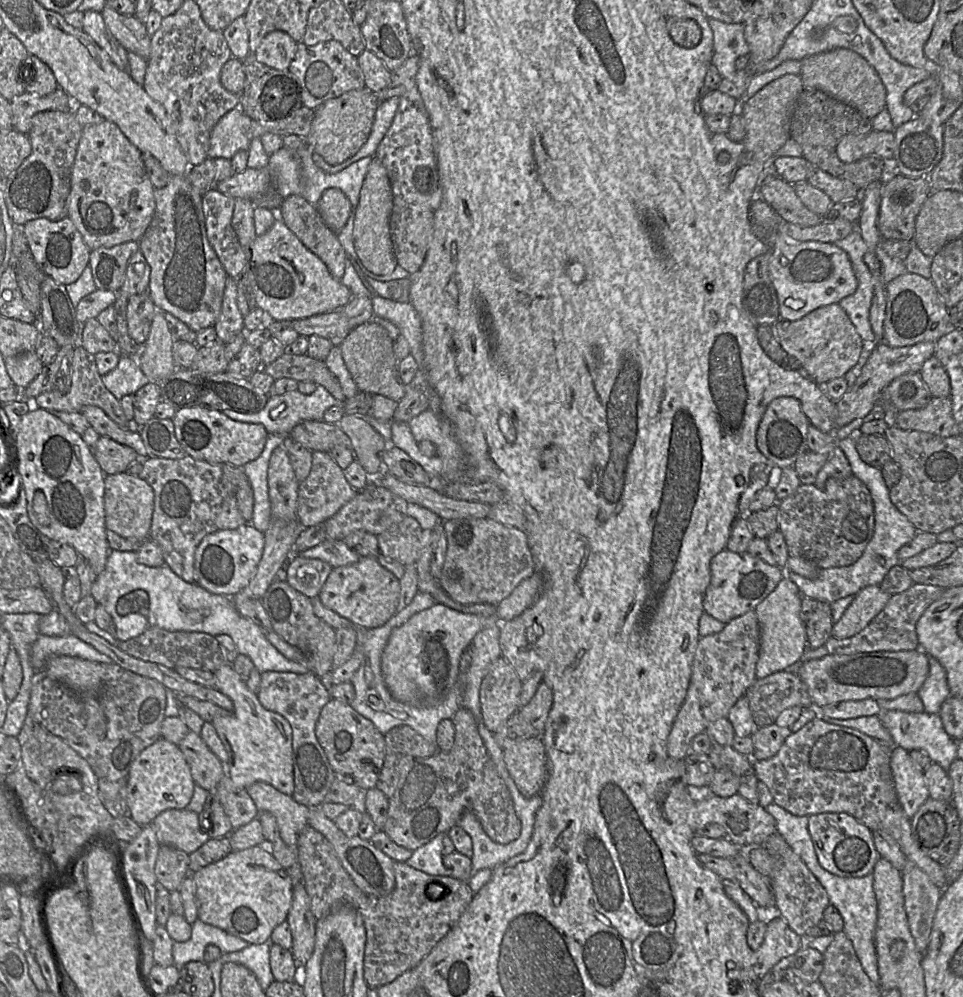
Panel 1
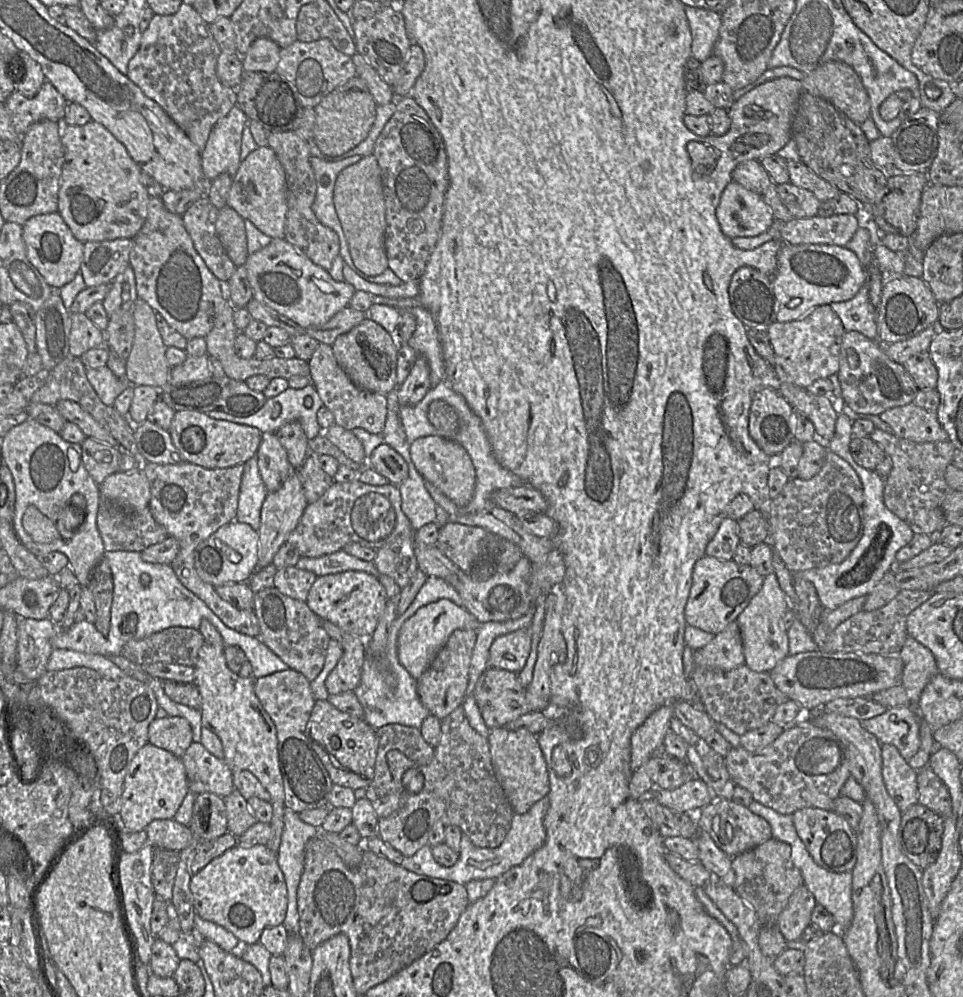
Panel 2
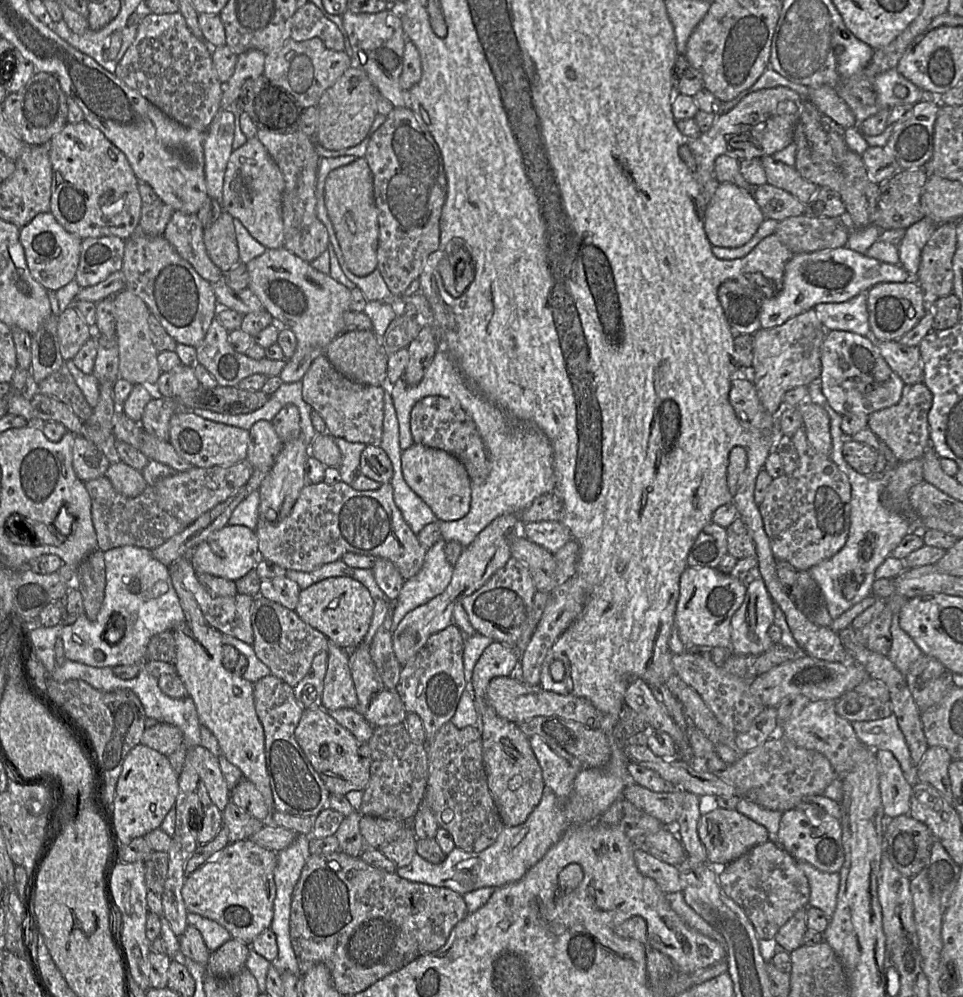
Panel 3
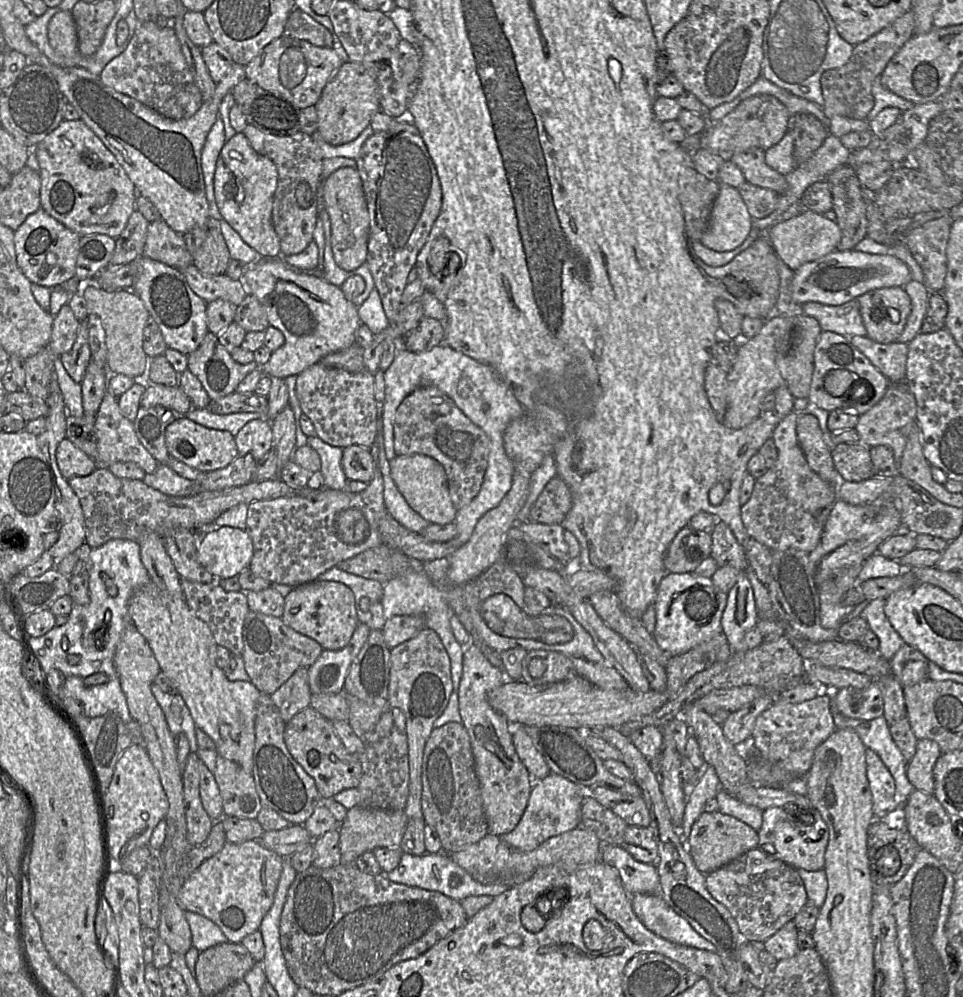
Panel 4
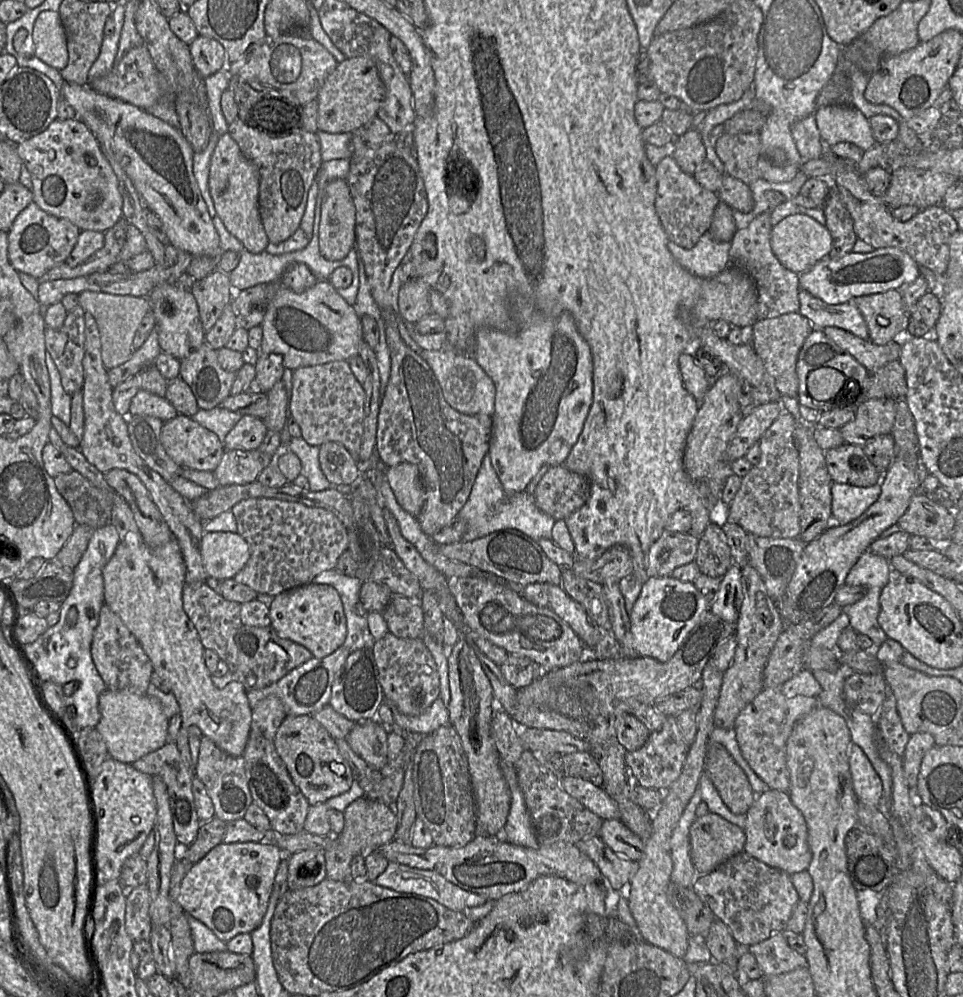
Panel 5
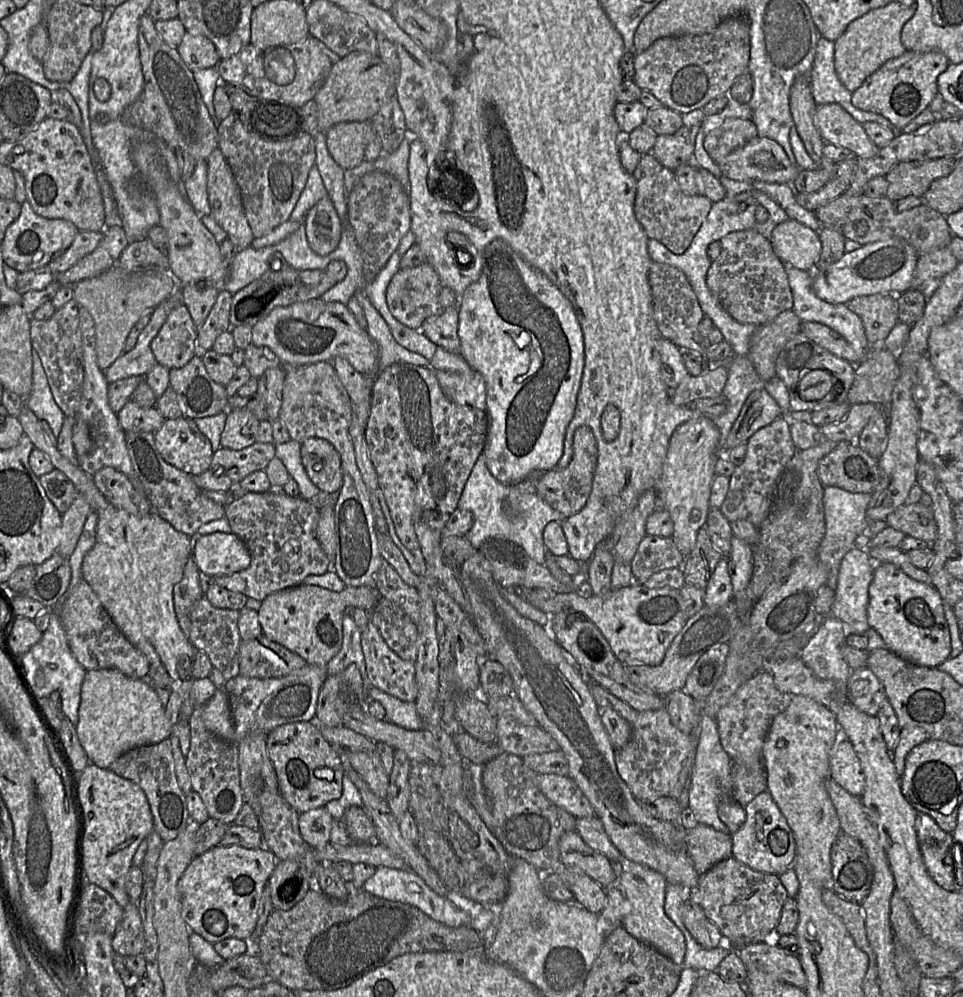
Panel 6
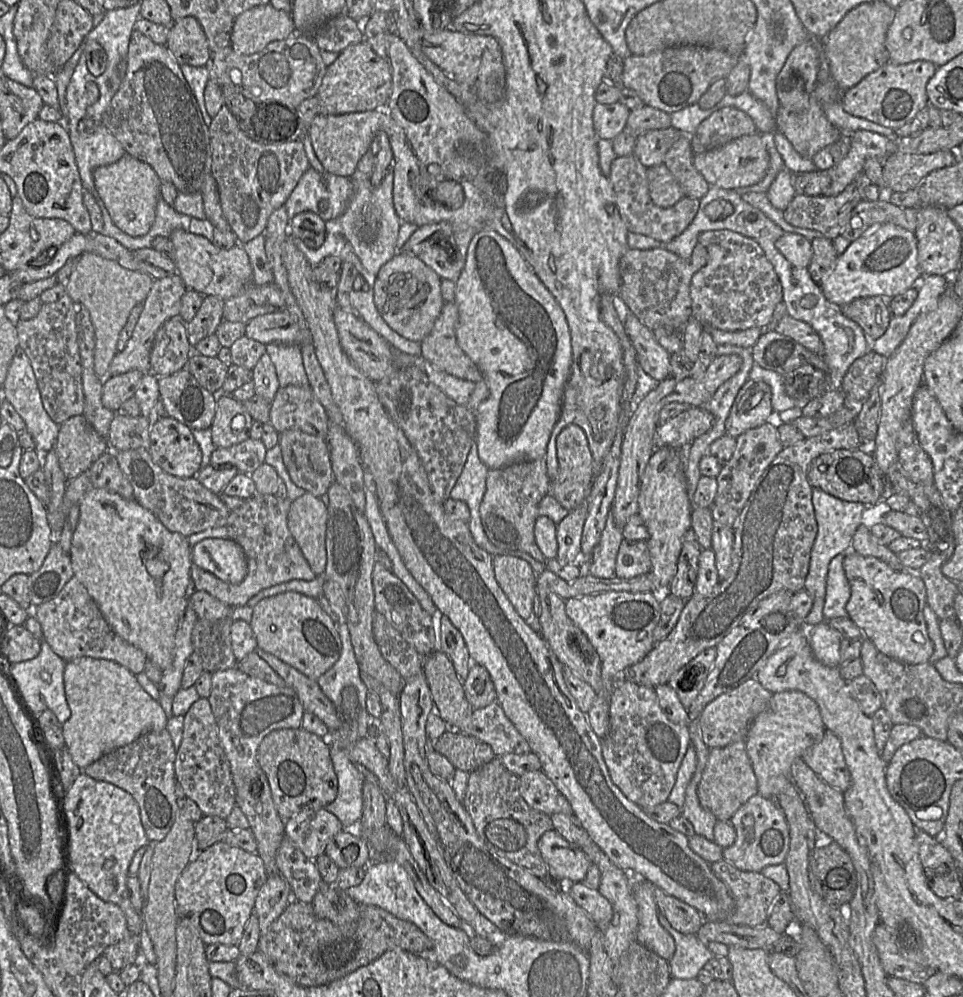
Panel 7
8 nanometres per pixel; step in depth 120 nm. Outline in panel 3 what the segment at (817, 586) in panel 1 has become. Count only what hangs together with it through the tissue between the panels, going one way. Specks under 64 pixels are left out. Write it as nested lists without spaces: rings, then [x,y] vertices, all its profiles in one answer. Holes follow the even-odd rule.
[[[829,405],[823,406],[830,417],[832,451],[830,457],[844,472],[851,485],[850,529],[845,545],[834,556],[808,569],[809,574],[819,585],[826,608],[832,619],[839,617],[853,605],[871,595],[876,580],[874,572],[882,564],[901,540],[909,533],[922,532],[922,526],[911,526],[901,515],[887,510],[881,503],[881,494],[886,486],[886,476],[865,476],[852,469],[844,460],[842,449],[848,437],[841,429],[842,415]]]

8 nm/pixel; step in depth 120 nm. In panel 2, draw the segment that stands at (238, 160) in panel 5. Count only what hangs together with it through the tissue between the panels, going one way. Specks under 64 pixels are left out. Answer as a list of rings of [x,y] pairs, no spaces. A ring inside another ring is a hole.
[[[269,146],[258,147],[241,161],[228,192],[227,206],[270,238],[284,238],[287,215],[286,179],[279,159]]]

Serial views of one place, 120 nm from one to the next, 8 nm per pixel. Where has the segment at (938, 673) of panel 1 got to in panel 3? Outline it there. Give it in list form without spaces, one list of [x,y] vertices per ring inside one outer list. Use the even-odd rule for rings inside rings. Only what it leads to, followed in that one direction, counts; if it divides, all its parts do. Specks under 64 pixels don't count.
[[[894,616],[892,619],[890,632],[892,644],[887,653],[887,657],[905,676],[911,665],[923,654],[923,652],[915,644],[913,639],[901,629],[897,616]]]

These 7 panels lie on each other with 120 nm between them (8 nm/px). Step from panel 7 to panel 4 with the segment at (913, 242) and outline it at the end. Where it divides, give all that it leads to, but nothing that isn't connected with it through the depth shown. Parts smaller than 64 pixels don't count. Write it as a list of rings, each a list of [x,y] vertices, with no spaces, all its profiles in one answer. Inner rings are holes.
[[[857,250],[834,251],[802,264],[793,274],[791,294],[795,302],[841,305],[877,288],[904,287],[912,275],[909,267],[893,254],[872,254]]]

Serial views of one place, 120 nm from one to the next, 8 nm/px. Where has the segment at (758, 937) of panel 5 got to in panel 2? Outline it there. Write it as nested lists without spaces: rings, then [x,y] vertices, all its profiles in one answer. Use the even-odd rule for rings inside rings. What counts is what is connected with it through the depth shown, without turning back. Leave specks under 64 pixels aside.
[[[771,838],[766,842],[732,857],[727,875],[717,878],[731,887],[755,911],[761,926],[774,925],[790,896],[804,884],[802,874],[792,860],[790,846]]]

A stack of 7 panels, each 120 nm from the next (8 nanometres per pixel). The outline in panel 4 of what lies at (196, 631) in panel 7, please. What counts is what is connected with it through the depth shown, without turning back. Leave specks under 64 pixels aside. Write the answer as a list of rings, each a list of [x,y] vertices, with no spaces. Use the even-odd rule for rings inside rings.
[[[184,578],[181,579],[181,588],[187,605],[197,618],[208,625],[217,645],[227,648],[232,656],[242,655],[243,624],[250,612],[245,591],[227,592],[216,582],[205,584]]]

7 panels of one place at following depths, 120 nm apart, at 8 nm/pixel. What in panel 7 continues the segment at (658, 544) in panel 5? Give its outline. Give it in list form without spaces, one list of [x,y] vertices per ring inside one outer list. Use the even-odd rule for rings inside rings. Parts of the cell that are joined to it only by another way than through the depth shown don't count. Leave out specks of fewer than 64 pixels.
[[[623,539],[616,557],[616,576],[632,578],[646,574],[650,569],[651,560],[646,540]]]

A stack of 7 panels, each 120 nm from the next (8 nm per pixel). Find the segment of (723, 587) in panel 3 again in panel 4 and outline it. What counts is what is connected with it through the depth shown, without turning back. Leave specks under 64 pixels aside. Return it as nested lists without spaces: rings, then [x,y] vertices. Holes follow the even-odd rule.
[[[693,572],[669,573],[660,582],[653,607],[655,627],[652,636],[667,654],[675,656],[687,652],[694,646],[713,640],[716,642],[716,662],[724,662],[732,655],[721,626],[721,617],[727,603],[727,593],[717,589],[711,578]]]

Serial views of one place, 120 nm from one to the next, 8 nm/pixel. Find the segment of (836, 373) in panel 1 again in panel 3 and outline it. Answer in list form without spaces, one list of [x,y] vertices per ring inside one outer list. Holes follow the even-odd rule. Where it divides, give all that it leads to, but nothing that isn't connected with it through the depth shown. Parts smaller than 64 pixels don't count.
[[[814,309],[796,315],[782,325],[759,329],[753,334],[753,383],[764,408],[777,415],[784,394],[799,386],[808,386],[821,375],[821,347],[827,331]]]

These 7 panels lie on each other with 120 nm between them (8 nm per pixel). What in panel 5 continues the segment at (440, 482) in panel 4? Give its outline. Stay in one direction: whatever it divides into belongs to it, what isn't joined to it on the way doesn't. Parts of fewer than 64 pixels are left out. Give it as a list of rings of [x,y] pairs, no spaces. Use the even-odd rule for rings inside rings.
[[[403,462],[385,469],[386,479],[400,507],[414,516],[420,514],[425,495],[420,472],[415,464]]]

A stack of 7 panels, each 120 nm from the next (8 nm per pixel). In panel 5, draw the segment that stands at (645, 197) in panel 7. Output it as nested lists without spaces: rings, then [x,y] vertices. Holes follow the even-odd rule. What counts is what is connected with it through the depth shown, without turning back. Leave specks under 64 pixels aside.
[[[672,157],[656,165],[657,194],[655,210],[670,242],[691,249],[712,224],[714,211],[720,201],[716,192],[702,187],[692,175],[681,170]]]

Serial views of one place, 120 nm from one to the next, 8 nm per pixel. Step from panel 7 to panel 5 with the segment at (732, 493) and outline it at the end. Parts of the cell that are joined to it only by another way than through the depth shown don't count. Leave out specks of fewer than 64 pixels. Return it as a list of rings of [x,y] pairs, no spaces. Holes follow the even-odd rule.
[[[783,410],[759,440],[761,456],[757,464],[742,477],[741,485],[733,501],[728,505],[728,522],[739,525],[747,533],[775,539],[797,539],[800,534],[799,502],[799,452],[794,443],[797,421],[788,411]]]

